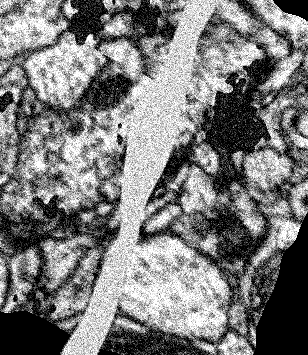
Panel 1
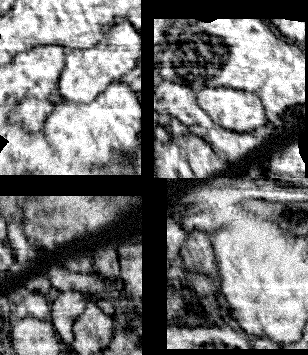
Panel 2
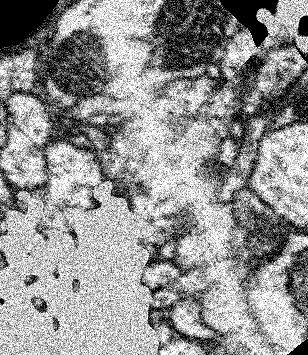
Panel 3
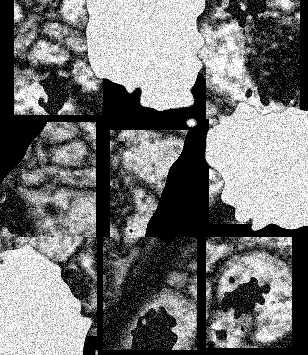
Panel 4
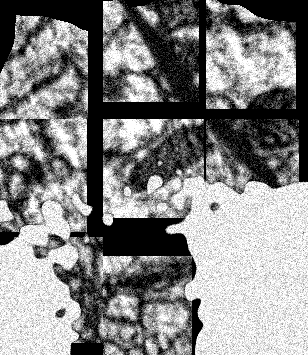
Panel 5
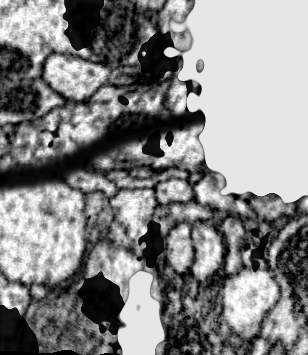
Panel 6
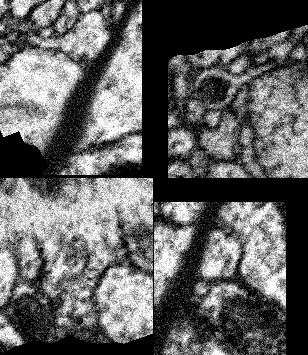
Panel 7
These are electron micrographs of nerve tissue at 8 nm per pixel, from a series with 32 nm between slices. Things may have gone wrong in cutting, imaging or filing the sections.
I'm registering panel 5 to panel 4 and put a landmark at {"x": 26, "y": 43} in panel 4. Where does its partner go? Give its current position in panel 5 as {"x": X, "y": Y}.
{"x": 92, "y": 267}

